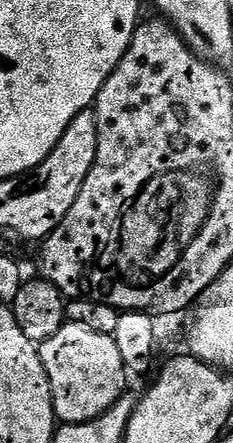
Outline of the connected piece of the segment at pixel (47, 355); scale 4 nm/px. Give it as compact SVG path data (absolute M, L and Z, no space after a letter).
M65 322L54 337L39 344L42 365L50 377L56 418L61 424L85 423L110 409L126 393L130 373L122 365L112 336L94 333L86 325Z

